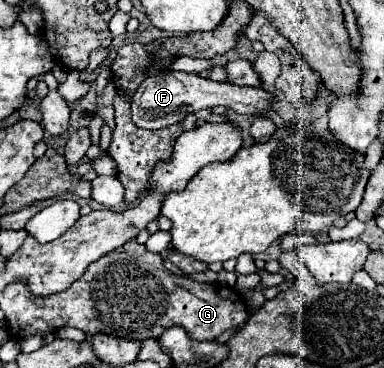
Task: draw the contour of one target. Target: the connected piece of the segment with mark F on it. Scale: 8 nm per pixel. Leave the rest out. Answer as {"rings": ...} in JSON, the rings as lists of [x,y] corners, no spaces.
{"rings":[[[161,72],[155,76],[149,76],[141,82],[137,92],[133,94],[131,102],[131,118],[135,126],[147,128],[147,130],[159,130],[165,126],[173,126],[181,122],[187,114],[213,108],[213,106],[225,106],[239,114],[265,114],[271,110],[271,96],[261,88],[249,88],[249,86],[235,86],[229,82],[213,82],[207,78],[201,78],[197,74],[187,72]]]}

